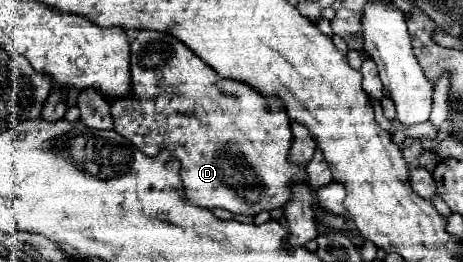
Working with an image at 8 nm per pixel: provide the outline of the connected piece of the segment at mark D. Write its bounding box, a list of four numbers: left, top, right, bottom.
[111,31,309,217]

